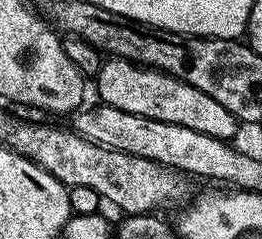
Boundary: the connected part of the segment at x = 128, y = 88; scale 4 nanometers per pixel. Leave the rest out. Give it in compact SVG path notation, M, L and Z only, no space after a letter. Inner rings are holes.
M107 58L98 74L96 86L98 86L98 95L102 98L99 100L105 106L124 109L124 113L136 113L136 117L152 117L152 121L168 121L172 125L185 125L188 129L196 129L196 133L208 133L208 137L227 141L233 140L233 135L237 133L238 127L240 128L240 120L237 117L228 113L228 109L224 109L220 101L212 101L208 93L200 93L196 85L188 85L176 77L167 75L164 71L155 71L153 67L140 67L127 59Z

